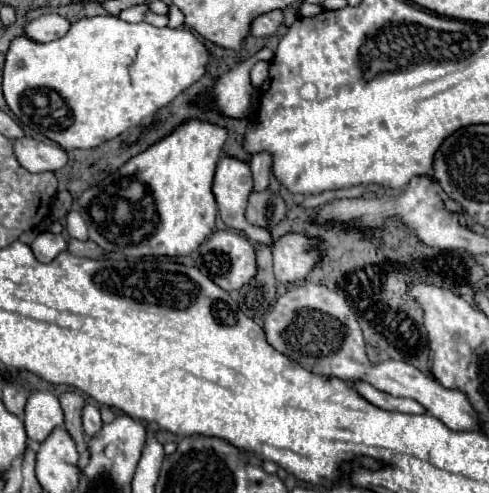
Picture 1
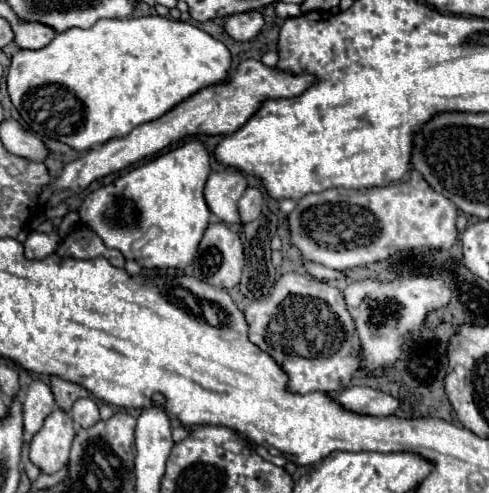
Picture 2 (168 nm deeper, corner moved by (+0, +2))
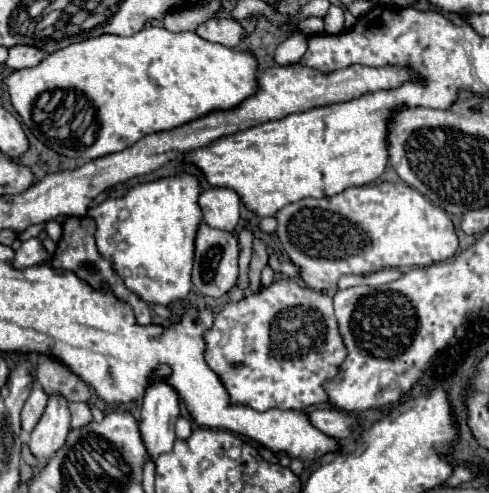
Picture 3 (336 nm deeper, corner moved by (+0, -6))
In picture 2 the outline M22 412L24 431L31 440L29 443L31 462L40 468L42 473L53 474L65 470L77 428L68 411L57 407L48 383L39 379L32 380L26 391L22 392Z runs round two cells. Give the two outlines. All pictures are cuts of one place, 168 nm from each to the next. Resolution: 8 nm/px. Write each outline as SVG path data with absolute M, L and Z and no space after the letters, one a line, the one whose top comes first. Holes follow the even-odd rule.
M39 379L32 380L26 391L22 392L22 412L25 434L32 436L39 432L43 422L45 422L46 416L49 416L49 413L53 412L53 409L57 409L57 404L53 397L53 392L51 392L50 385Z
M53 409L46 416L41 430L30 436L29 456L42 473L63 471L77 428L68 411Z

